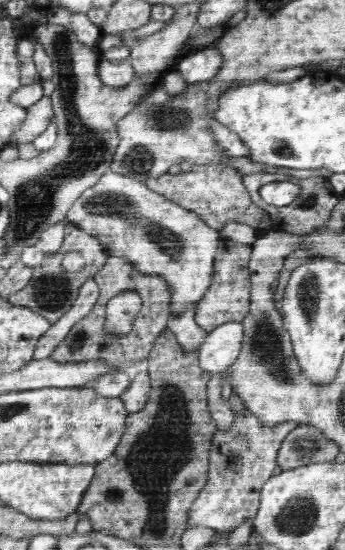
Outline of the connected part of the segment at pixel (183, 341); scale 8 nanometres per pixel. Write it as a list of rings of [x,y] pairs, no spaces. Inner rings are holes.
[[[195,309],[182,315],[171,315],[167,321],[167,329],[173,332],[183,351],[199,351],[207,331],[195,322]]]

